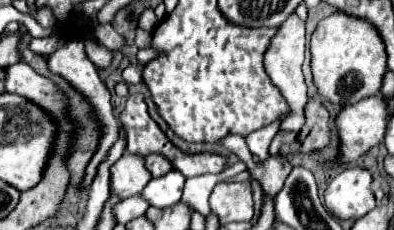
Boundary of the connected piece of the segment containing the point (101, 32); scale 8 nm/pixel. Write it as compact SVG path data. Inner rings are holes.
M110 23L97 25L95 36L102 45L109 47L109 49L121 49L125 43L125 39L115 31Z

